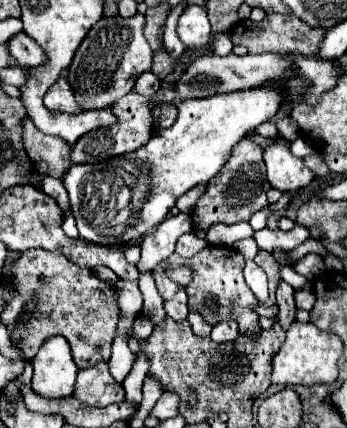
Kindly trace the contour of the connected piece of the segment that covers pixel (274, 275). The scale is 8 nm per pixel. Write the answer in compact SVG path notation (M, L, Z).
M260 252L256 258L254 258L254 262L268 274L268 286L270 286L270 298L264 302L264 306L272 306L274 302L276 302L276 296L274 296L274 292L276 292L276 284L278 284L278 280L280 280L280 274L278 274L278 270L280 270L280 264L276 264L276 258L270 254L270 252Z

